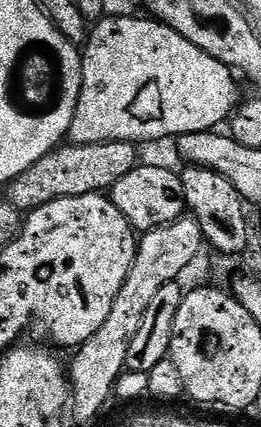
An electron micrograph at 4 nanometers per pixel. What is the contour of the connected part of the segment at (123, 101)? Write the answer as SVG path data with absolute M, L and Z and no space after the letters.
M111 16L92 24L81 51L81 92L75 117L71 117L69 143L123 141L144 145L152 139L173 141L183 135L220 128L220 123L228 124L232 120L243 99L233 68L223 65L223 61L215 61L211 53L203 53L199 45L191 45L187 37L175 33L175 29L160 19L141 18Z

